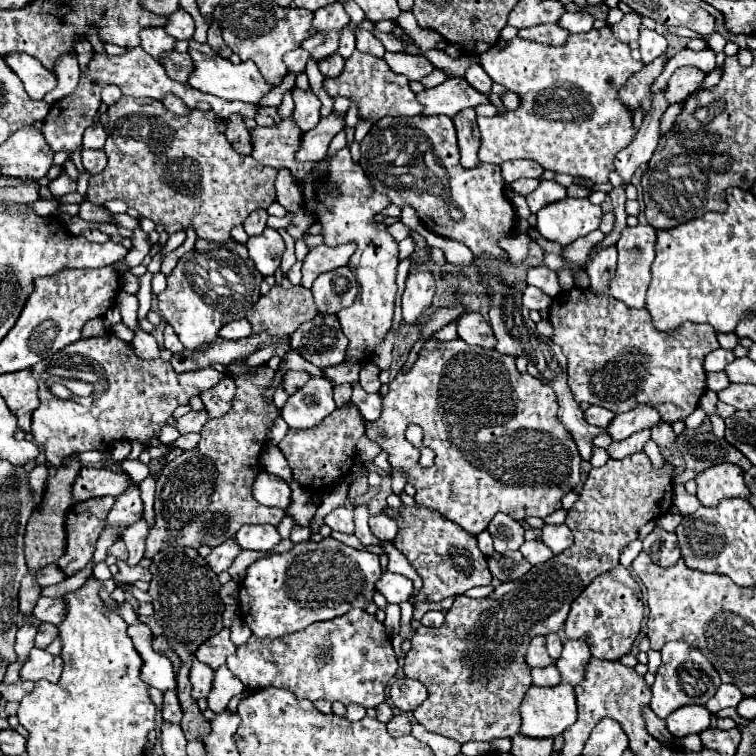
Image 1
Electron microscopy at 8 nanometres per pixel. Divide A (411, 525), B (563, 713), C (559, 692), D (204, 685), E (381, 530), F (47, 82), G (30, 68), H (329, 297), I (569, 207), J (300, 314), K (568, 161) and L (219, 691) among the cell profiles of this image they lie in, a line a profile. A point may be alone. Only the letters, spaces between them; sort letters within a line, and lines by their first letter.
A
B C
D
E
F G
H
I
J
K
L

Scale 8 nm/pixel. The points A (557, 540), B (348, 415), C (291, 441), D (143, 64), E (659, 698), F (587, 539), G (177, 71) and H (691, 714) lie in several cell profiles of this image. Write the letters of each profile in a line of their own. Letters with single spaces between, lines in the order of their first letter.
A
B C
D
E
F
G
H

